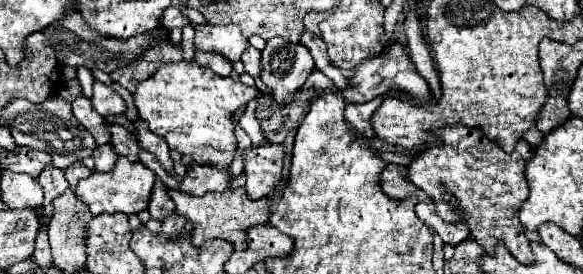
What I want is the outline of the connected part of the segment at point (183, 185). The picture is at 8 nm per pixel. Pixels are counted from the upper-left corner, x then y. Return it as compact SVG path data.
M189 162L189 170L183 178L171 176L167 172L163 172L159 178L163 180L163 184L167 184L167 188L195 196L203 196L205 192L223 192L223 188L229 186L229 172L219 172L217 168L201 166L195 162Z

